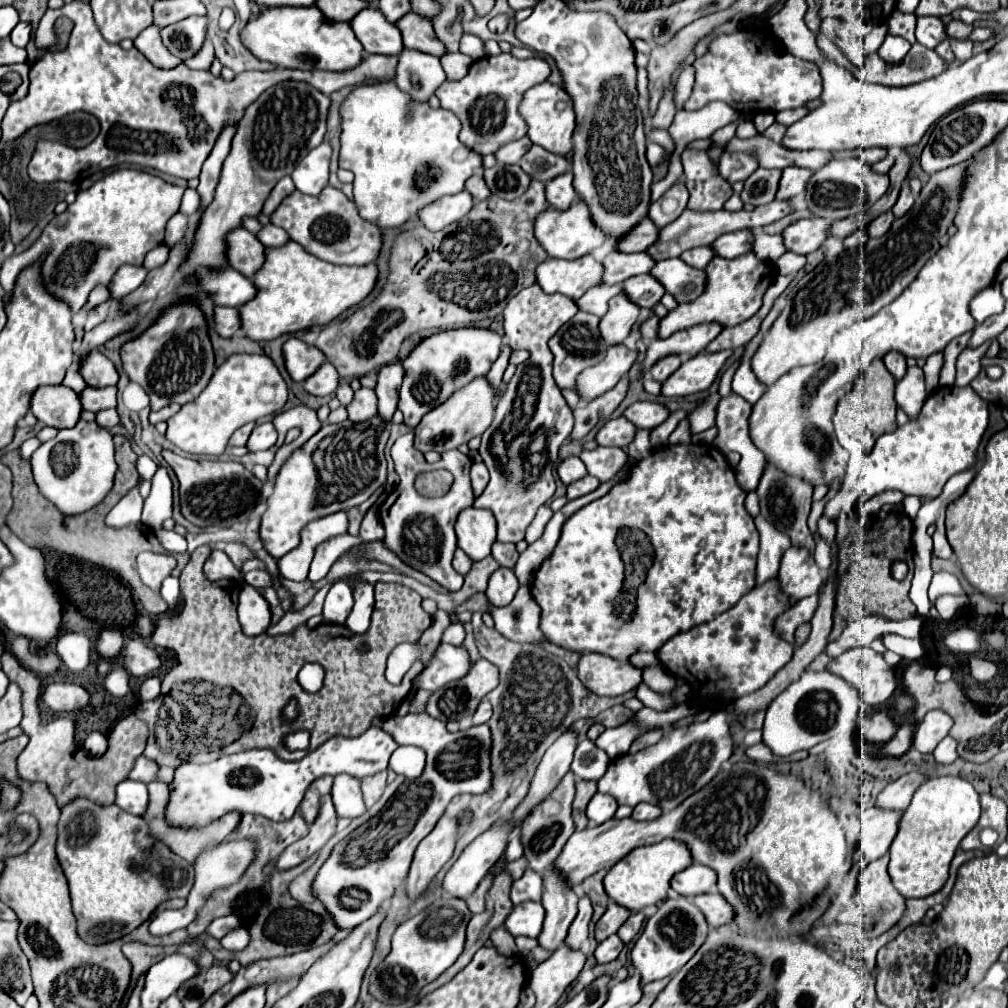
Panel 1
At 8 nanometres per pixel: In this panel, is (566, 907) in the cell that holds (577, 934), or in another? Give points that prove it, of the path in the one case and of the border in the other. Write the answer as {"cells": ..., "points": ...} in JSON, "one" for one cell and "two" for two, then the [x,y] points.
{"cells":"two","points":[[564,945],[565,938],[567,937],[569,931],[569,926],[571,925],[571,922],[573,922],[574,917],[577,915],[578,912],[579,894]]}

